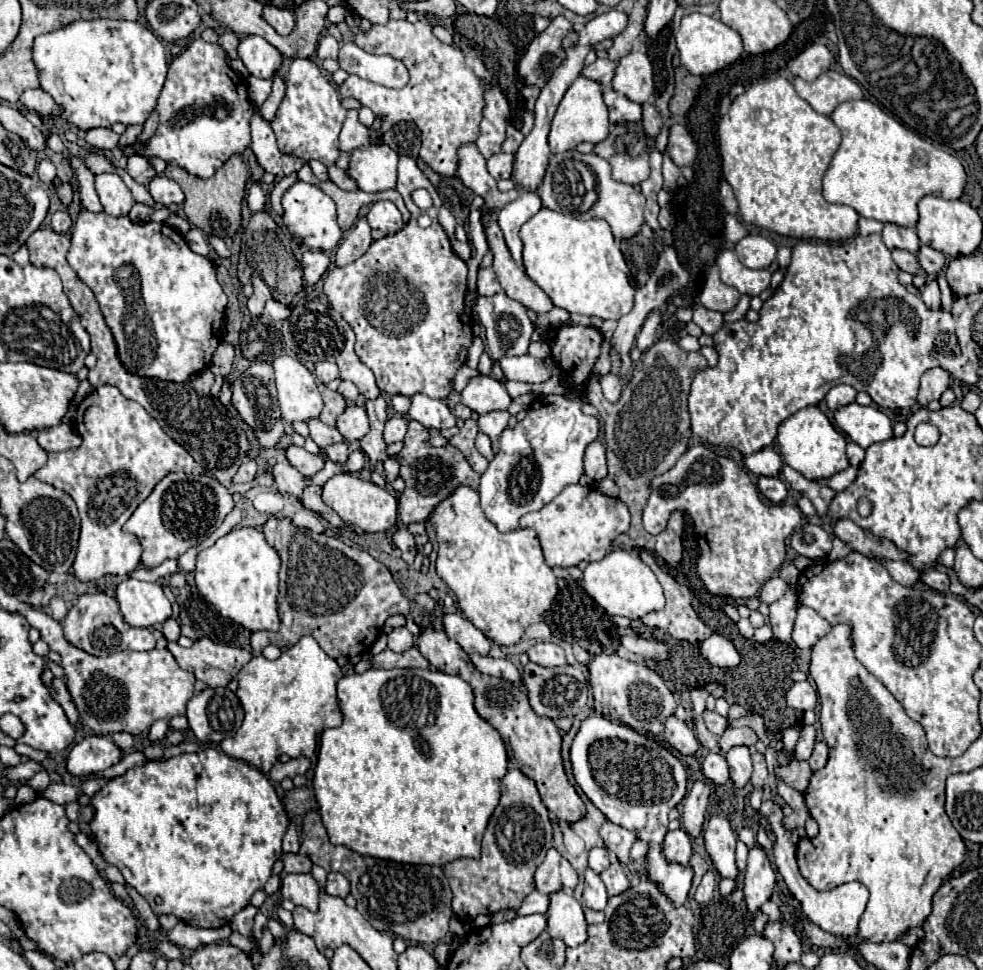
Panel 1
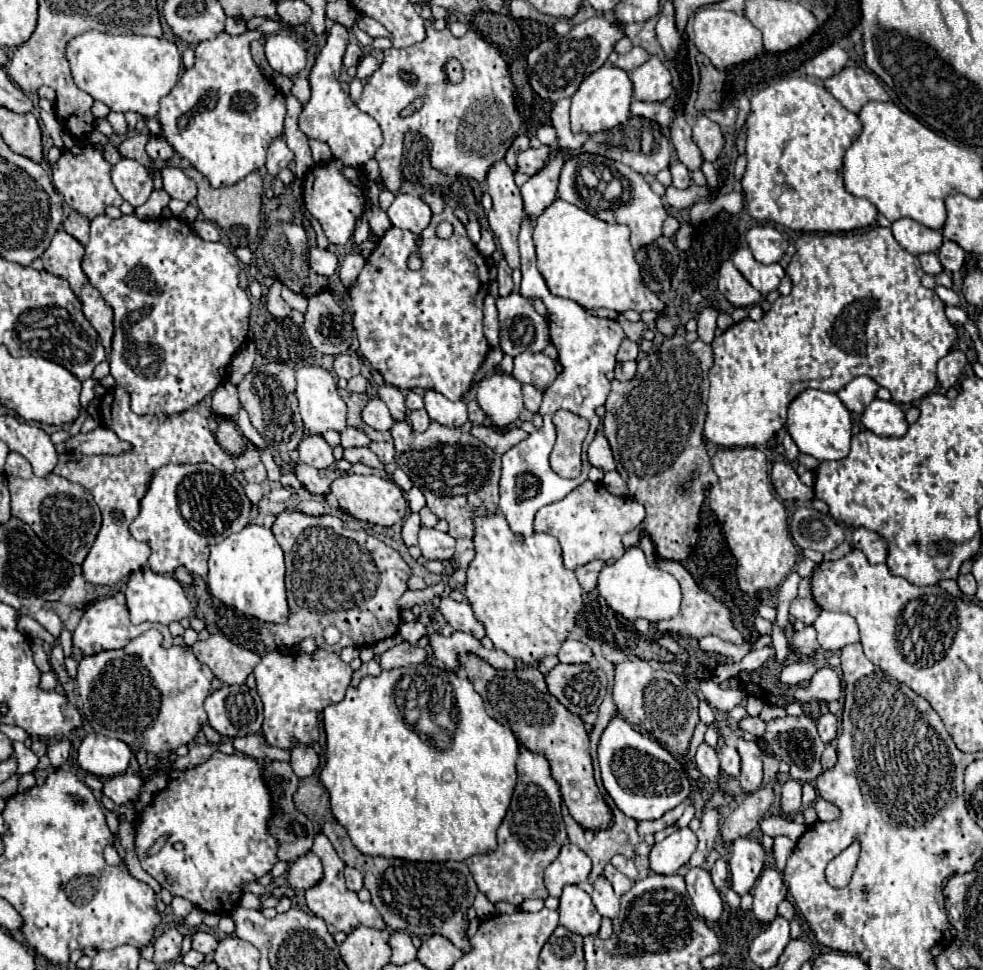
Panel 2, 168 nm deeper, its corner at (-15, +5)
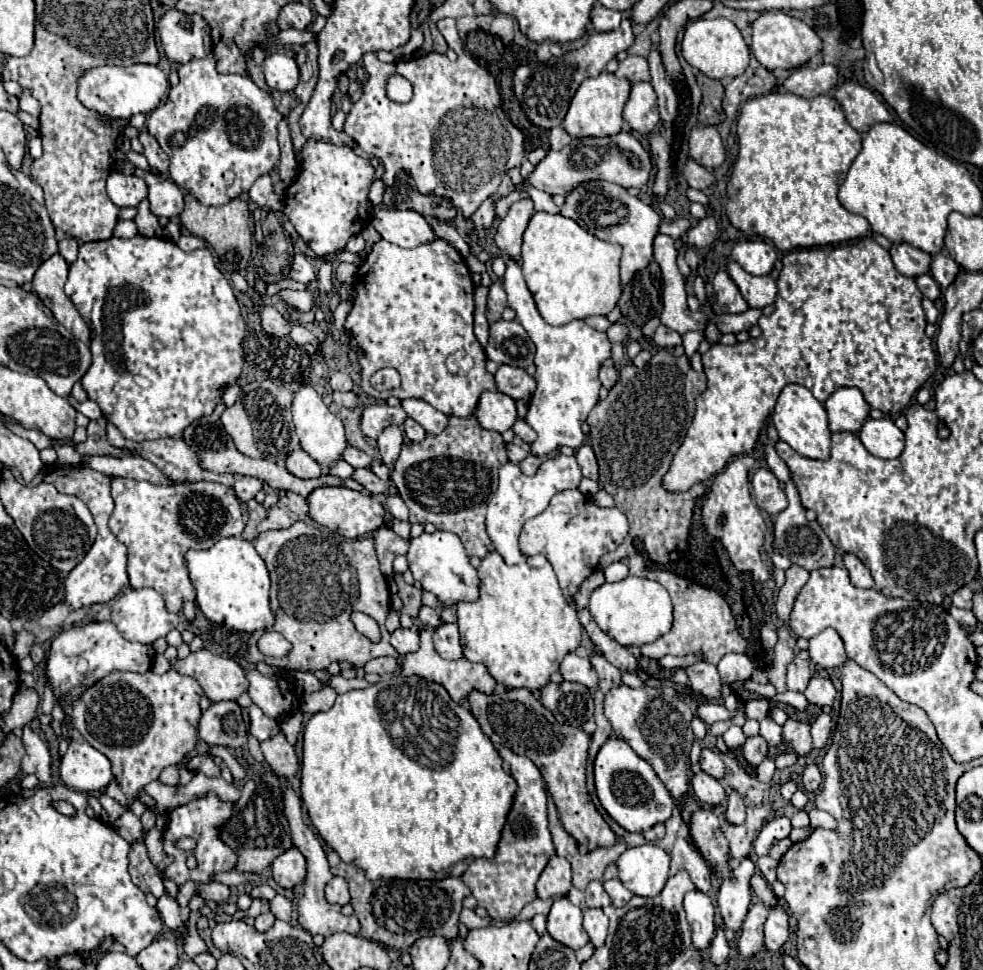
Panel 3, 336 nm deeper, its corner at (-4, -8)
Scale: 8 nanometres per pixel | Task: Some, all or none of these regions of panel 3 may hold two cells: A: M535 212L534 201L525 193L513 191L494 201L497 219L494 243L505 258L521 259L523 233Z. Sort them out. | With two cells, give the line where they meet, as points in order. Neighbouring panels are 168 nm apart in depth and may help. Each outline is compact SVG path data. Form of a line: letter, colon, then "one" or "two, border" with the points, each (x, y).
A: two, border (526, 195), (517, 200), (508, 209), (504, 217), (497, 221)

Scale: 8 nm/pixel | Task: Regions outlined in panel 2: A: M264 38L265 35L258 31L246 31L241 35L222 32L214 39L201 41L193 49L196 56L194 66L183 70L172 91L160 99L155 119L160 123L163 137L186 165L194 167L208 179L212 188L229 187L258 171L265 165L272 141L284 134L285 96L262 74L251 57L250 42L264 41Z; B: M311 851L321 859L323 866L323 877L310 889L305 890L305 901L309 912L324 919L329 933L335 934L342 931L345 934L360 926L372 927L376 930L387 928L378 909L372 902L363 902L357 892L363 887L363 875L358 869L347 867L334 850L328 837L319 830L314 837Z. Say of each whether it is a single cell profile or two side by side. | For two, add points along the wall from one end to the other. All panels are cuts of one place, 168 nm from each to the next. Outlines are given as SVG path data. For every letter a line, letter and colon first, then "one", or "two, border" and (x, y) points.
A: one
B: two, border (346, 865), (342, 872), (344, 884), (348, 889), (356, 892)

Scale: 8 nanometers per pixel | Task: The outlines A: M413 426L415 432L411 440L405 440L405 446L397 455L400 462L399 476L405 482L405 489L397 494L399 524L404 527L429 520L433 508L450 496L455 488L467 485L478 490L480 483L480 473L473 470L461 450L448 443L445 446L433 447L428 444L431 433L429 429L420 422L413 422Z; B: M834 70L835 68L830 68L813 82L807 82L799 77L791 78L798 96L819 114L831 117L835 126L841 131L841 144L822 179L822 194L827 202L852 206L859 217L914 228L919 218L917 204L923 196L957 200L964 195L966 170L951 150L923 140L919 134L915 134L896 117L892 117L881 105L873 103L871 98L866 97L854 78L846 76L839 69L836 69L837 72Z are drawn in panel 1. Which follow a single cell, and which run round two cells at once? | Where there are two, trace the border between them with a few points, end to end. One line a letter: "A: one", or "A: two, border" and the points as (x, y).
A: one
B: two, border (865, 97), (841, 101), (832, 110), (830, 116)

